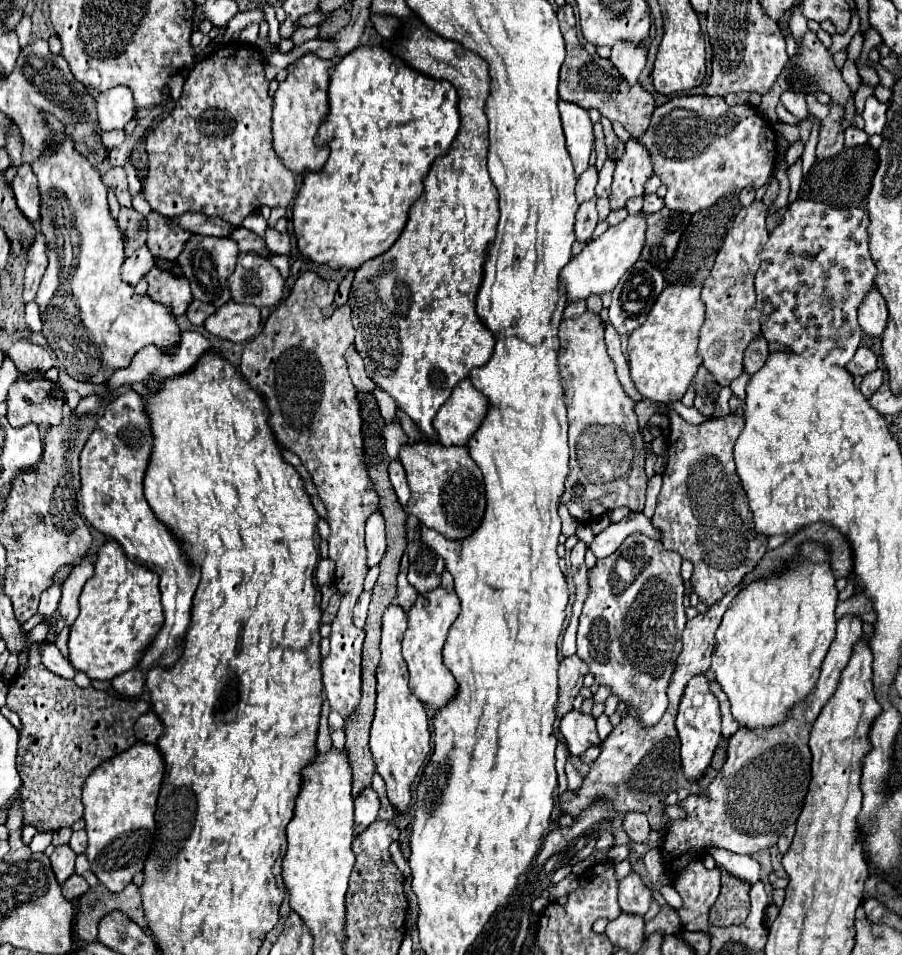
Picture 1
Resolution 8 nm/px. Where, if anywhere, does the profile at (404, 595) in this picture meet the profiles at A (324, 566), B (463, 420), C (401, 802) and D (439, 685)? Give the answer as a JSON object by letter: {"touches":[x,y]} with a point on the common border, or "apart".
{"A":"apart","B":"apart","C":{"touches":[401,607]},"D":{"touches":[413,603]}}

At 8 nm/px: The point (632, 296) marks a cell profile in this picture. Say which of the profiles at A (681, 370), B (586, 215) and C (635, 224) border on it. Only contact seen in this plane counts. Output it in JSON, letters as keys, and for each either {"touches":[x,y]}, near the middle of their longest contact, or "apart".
{"A":{"touches":[649,311]},"B":"apart","C":{"touches":[623,274]}}

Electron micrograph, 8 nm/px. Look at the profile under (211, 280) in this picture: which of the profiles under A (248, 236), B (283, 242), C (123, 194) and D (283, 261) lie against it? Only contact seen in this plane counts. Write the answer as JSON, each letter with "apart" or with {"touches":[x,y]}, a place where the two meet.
{"A":{"touches":[235,242]},"B":"apart","C":"apart","D":"apart"}

